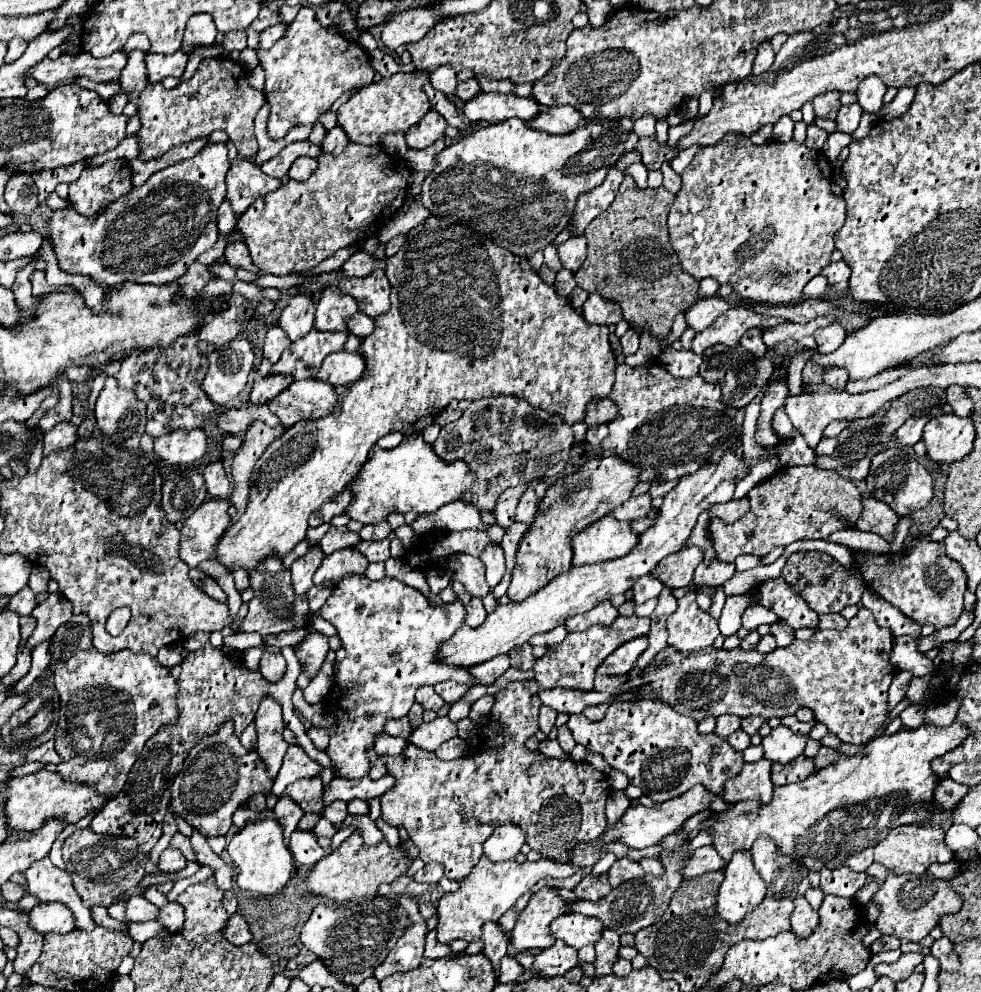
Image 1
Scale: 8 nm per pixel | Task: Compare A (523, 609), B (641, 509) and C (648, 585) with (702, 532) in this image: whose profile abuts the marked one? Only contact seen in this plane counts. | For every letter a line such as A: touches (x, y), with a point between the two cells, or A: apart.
A: touches (694, 525)
B: apart
C: apart

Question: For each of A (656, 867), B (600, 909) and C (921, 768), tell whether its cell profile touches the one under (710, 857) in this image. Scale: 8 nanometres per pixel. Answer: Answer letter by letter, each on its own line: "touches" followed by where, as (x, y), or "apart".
A: apart
B: touches (681, 863)
C: touches (719, 854)

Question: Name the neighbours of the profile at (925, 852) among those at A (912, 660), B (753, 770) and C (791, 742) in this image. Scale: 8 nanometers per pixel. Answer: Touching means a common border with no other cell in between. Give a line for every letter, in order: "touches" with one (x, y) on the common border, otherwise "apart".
A: apart
B: apart
C: apart

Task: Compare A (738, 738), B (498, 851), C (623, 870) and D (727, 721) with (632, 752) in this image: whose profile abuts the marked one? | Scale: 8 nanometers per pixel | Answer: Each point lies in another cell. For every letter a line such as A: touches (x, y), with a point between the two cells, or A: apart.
A: touches (733, 747)
B: apart
C: apart
D: touches (719, 736)

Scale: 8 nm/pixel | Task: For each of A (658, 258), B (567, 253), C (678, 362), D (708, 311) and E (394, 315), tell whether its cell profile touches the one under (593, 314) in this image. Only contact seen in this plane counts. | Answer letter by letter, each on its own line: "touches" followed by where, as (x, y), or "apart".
A: touches (610, 301)
B: apart
C: apart
D: apart
E: touches (591, 323)

